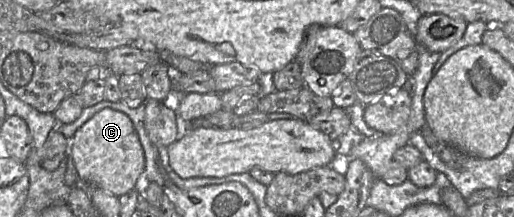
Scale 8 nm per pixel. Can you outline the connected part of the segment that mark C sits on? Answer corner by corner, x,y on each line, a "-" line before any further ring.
104,108
83,124
72,139
72,156
82,182
117,197
135,189
145,169
145,155
133,122
126,114

